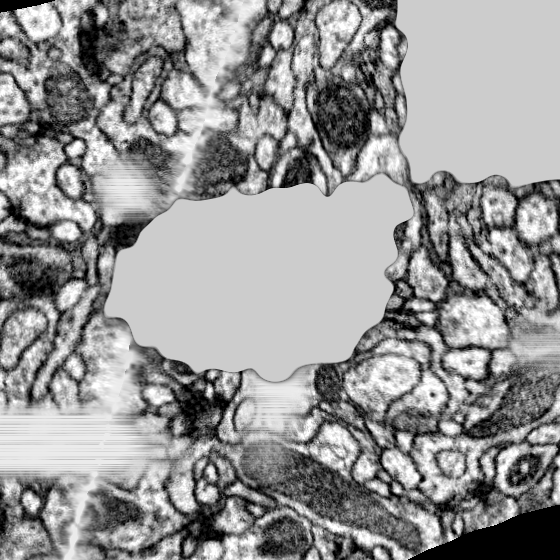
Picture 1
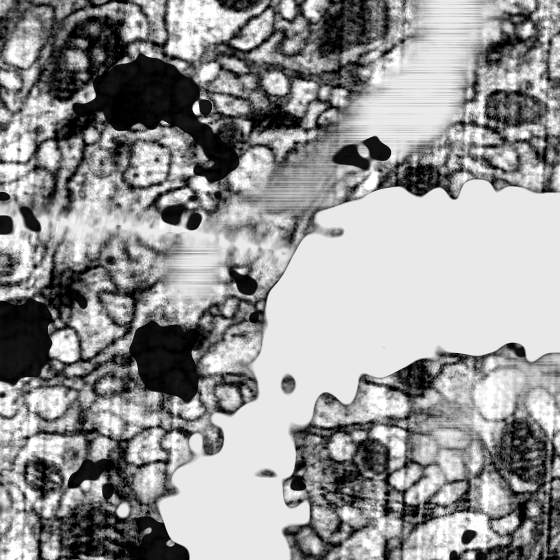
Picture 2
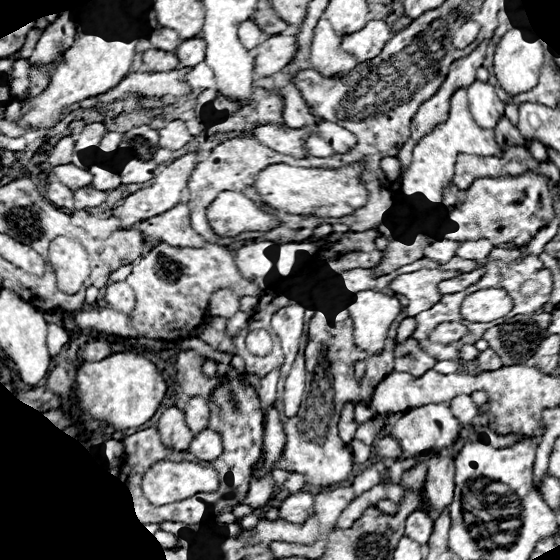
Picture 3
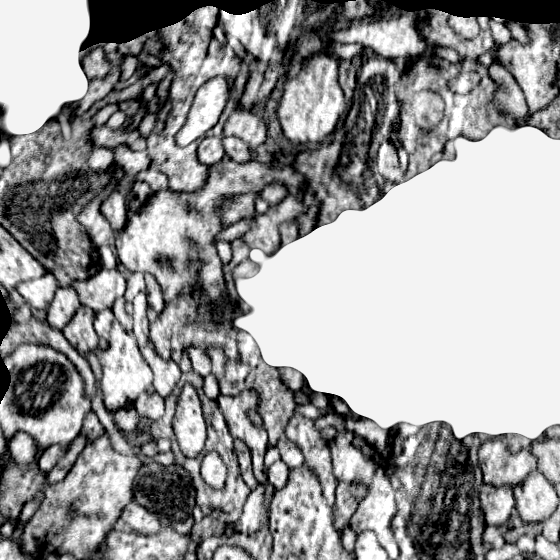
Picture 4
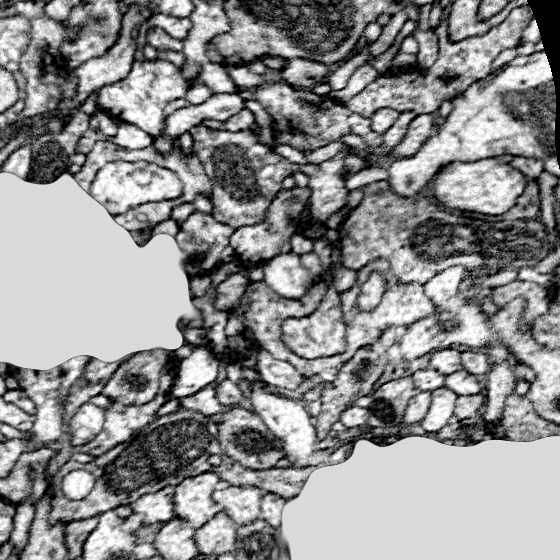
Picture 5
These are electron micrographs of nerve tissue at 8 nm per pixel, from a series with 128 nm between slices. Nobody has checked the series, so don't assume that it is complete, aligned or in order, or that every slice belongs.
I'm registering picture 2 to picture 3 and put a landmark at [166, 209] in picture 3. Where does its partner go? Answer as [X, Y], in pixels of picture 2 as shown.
[380, 384]

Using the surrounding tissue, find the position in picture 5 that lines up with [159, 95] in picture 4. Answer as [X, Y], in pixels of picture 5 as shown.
[423, 47]

